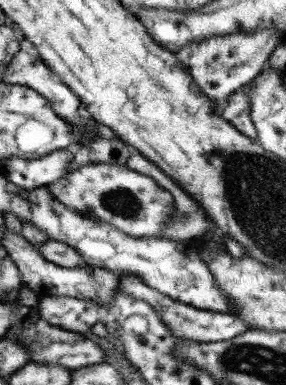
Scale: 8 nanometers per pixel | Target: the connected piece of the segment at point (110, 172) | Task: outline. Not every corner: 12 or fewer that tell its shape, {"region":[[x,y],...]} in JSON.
{"region":[[84,164],[47,187],[133,237],[159,234],[173,196],[125,165]]}

